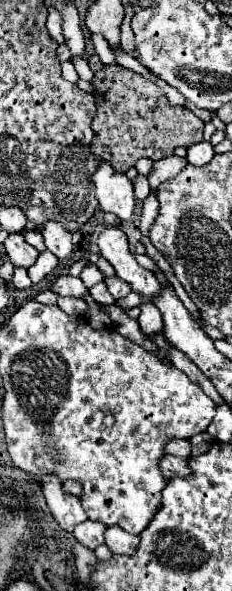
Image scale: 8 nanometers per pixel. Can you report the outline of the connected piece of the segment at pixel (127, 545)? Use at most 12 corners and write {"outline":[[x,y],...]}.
{"outline":[[121,526],[105,530],[105,544],[113,554],[135,554],[139,536]]}

